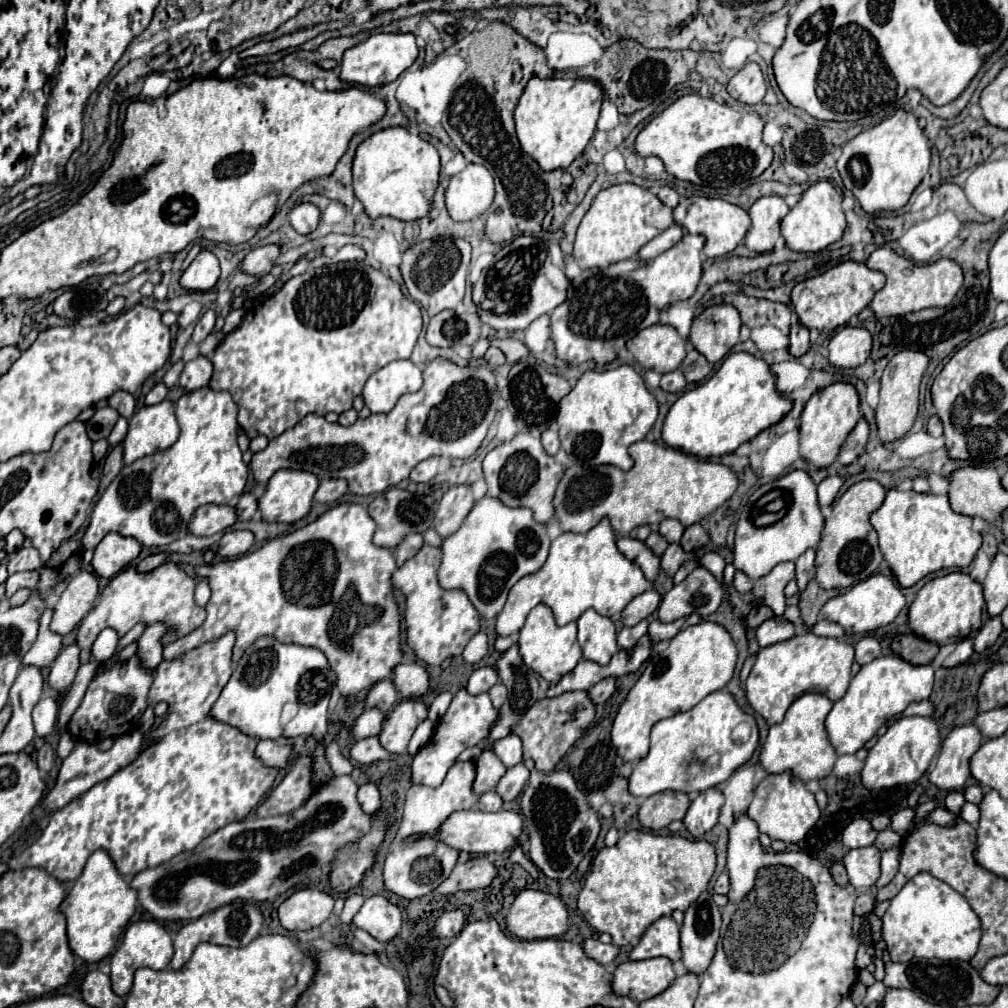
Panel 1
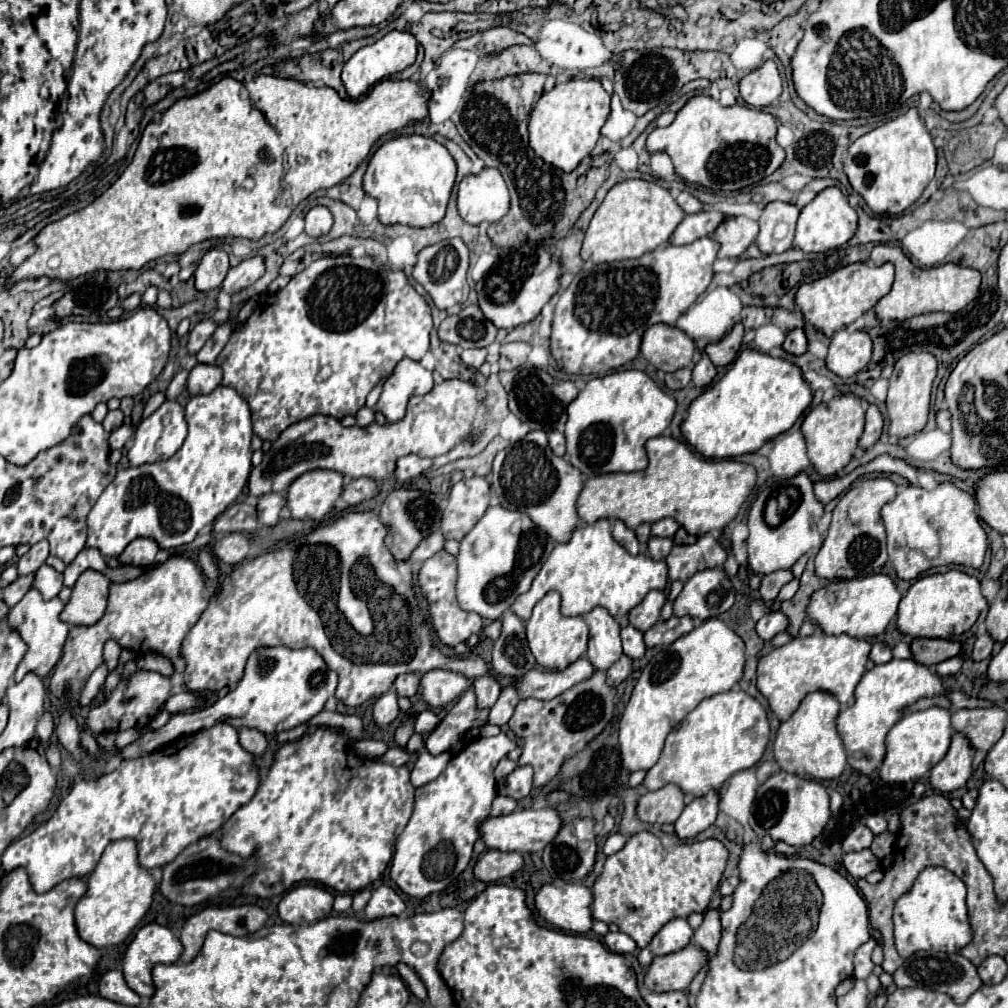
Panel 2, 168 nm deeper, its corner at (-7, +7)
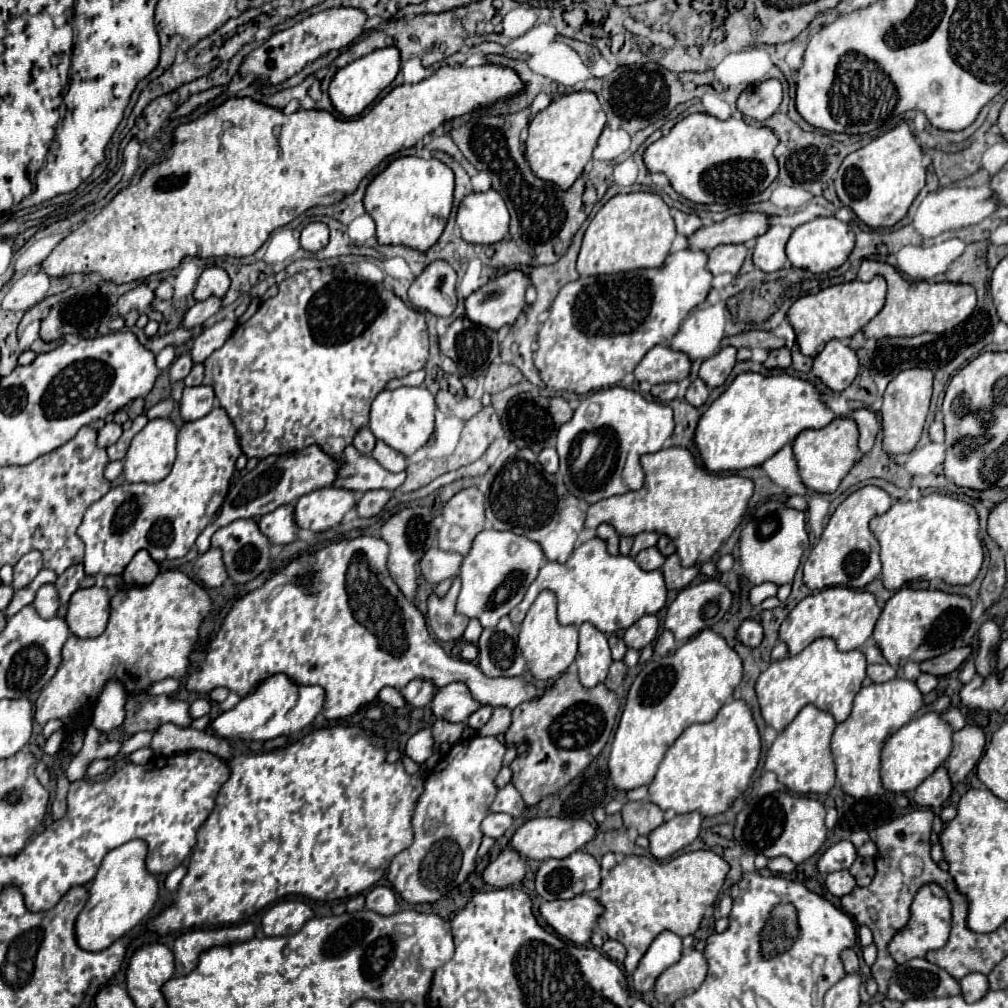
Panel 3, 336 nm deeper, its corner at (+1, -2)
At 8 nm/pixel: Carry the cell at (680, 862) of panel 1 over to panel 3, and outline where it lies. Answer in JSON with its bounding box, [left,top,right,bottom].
[598,850,730,978]

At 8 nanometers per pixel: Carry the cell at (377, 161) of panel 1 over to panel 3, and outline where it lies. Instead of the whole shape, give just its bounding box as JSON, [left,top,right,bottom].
[364,158,454,250]

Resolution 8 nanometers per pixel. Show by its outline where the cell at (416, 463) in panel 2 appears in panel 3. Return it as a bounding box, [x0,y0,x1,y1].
[332,446,406,490]

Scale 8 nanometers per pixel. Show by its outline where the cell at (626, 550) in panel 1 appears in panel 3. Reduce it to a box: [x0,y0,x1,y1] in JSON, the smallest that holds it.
[596,524,618,554]

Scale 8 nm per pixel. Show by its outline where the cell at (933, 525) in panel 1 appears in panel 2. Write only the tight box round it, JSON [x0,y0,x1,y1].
[882,483,988,581]

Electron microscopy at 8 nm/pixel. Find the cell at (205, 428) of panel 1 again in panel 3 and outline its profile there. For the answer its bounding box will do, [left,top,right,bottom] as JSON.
[78,406,240,576]

